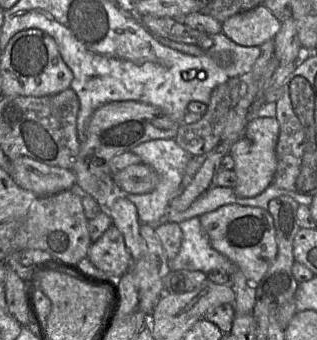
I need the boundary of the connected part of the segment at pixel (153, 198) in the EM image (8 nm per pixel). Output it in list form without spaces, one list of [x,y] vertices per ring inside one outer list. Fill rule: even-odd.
[[[174,139],[148,141],[136,146],[132,150],[132,153],[140,157],[142,164],[150,166],[157,173],[159,182],[156,188],[150,193],[125,194],[125,196],[136,206],[140,222],[149,224],[155,228],[161,223],[161,218],[177,195],[187,164],[192,156],[182,149]]]

